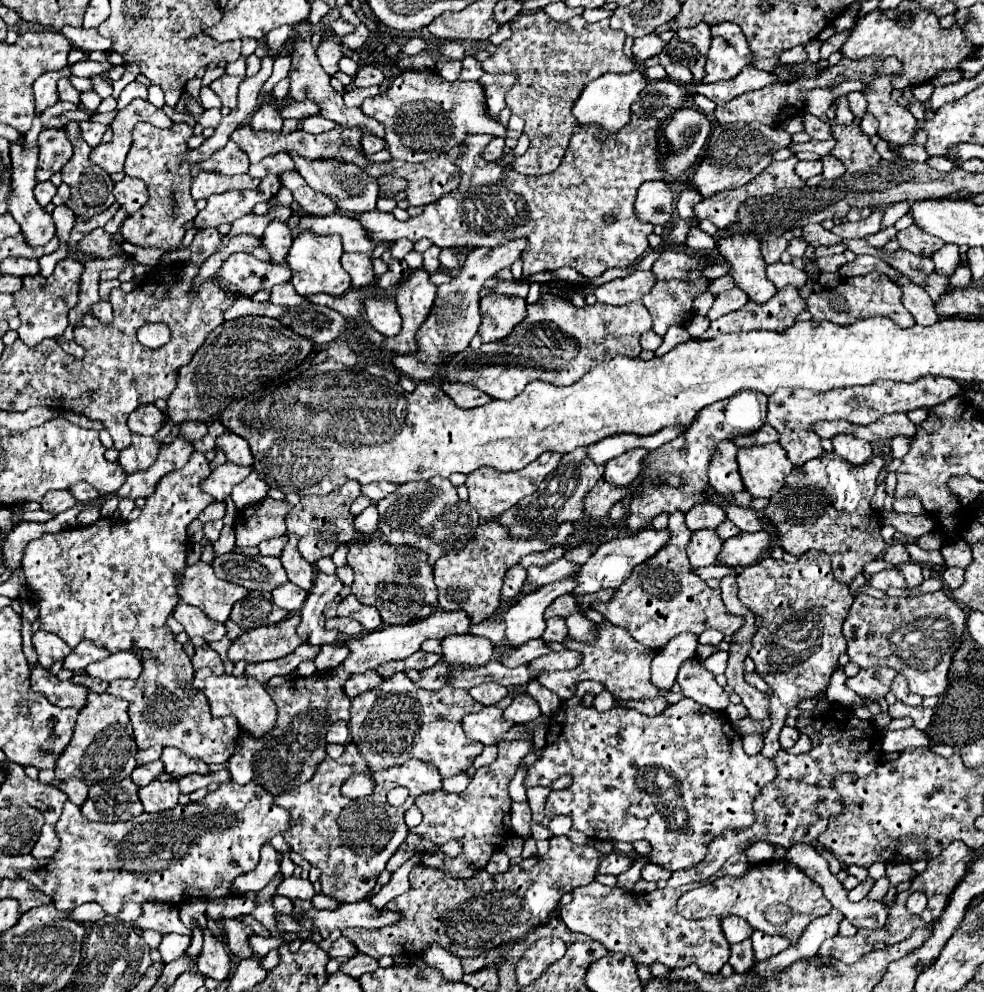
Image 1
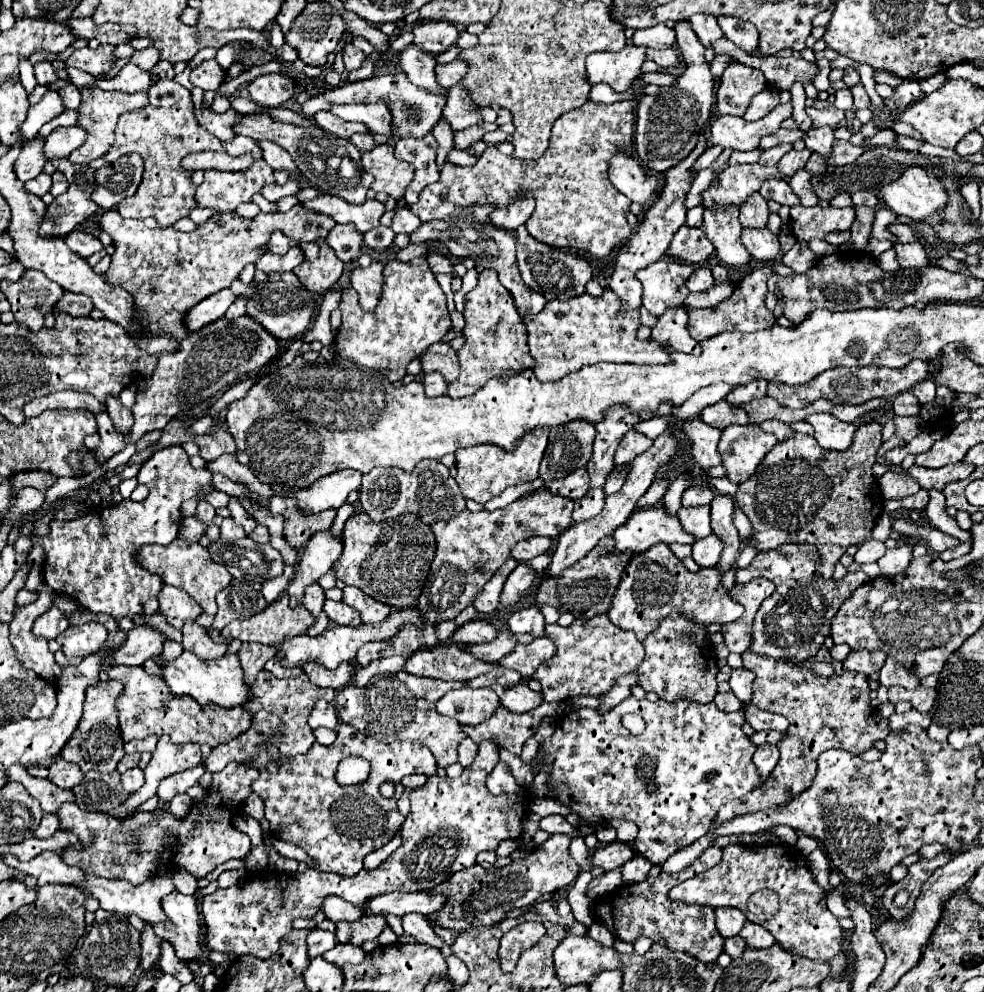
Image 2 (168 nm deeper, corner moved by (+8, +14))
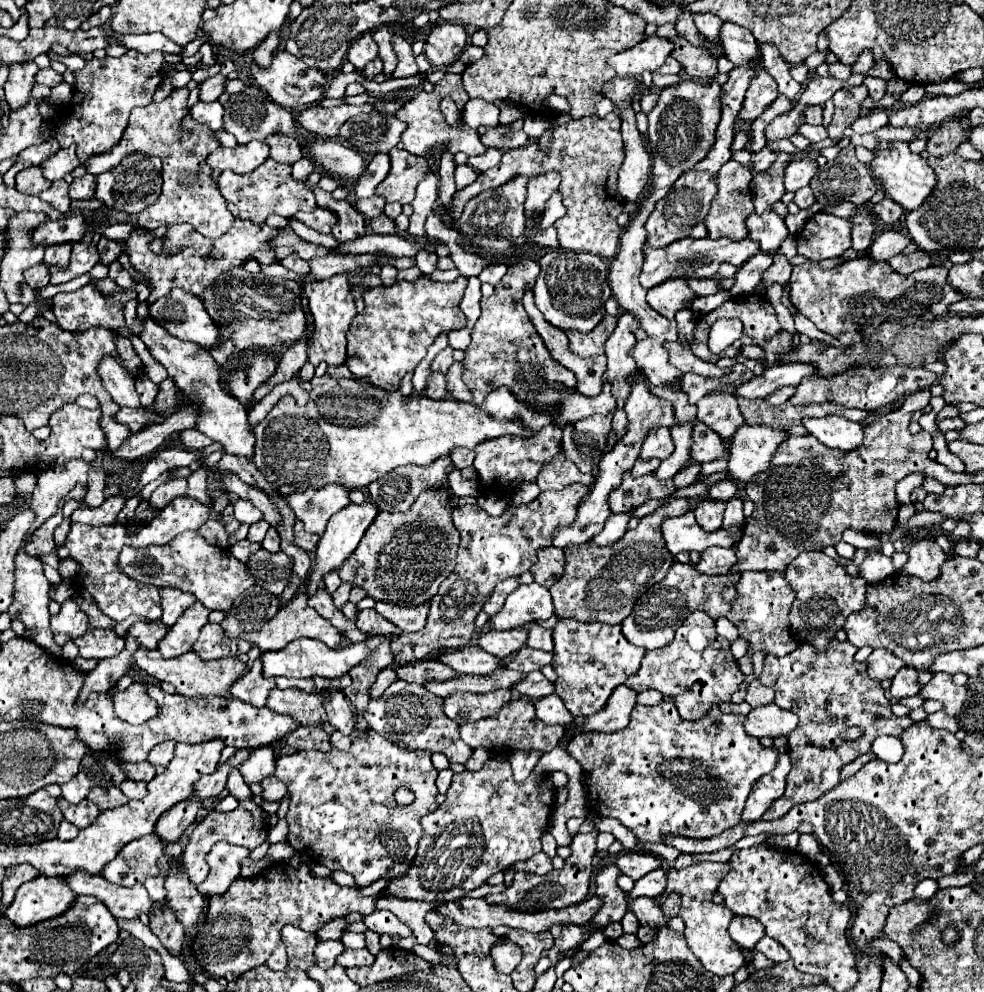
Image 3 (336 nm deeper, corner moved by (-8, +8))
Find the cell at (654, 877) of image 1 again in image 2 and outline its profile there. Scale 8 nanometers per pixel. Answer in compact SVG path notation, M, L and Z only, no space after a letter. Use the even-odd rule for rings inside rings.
M636 854L632 860L628 860L622 866L622 874L624 874L624 884L632 884L632 882L642 882L648 874L648 870L654 864L648 862L648 858L644 858L642 854Z

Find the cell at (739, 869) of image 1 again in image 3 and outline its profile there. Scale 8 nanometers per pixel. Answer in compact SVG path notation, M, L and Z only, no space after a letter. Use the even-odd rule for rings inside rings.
M698 862L698 864L692 864L692 866L684 868L684 870L670 870L670 872L668 872L668 888L666 888L666 892L664 892L664 894L676 892L676 894L682 896L680 918L682 918L684 924L686 924L684 936L686 936L686 940L688 940L688 946L690 946L690 950L696 954L696 958L702 962L702 966L704 966L708 972L716 974L716 976L732 976L732 974L736 974L736 970L744 964L744 956L742 956L740 948L738 948L736 942L728 936L728 924L730 924L730 920L734 918L734 914L728 912L728 908L716 906L716 904L712 902L712 894L716 892L716 888L718 888L720 880L724 878L724 874L728 872L728 868L730 868L728 864Z

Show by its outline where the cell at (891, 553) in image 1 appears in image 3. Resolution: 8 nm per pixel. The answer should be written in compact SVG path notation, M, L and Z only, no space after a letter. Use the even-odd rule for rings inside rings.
M878 550L868 552L864 562L858 566L858 574L866 582L880 582L880 580L888 578L892 572L896 572L894 566L892 566L892 558L880 554Z

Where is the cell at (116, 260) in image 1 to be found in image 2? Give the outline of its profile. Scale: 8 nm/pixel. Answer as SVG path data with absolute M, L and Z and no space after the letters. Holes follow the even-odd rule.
M72 232L72 234L66 236L66 242L68 242L70 250L80 254L82 258L90 258L94 252L104 248L102 242L96 236L88 234L88 232Z

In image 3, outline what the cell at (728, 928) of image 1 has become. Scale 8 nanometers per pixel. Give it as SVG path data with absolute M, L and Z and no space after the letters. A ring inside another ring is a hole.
M734 916L728 928L728 934L738 946L752 950L764 936L764 926L758 920L752 920L748 916Z

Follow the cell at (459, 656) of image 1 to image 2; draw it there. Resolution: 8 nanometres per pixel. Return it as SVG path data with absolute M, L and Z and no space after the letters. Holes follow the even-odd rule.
M472 620L466 622L464 626L454 630L454 644L458 646L472 646L472 644L480 644L480 642L490 642L492 638L496 638L498 630L492 628L486 620Z

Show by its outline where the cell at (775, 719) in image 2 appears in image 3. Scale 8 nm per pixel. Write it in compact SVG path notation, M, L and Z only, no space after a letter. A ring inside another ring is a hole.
M766 704L760 708L750 710L750 714L744 720L744 730L752 738L778 738L788 736L792 728L796 728L798 720L794 712L776 708L776 704Z

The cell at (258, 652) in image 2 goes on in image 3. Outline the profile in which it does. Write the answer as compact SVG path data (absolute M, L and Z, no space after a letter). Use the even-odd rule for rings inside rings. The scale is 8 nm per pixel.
M256 660L252 670L230 688L230 694L232 694L232 698L250 702L252 706L266 706L268 694L274 686L276 686L274 680L260 676L260 660Z

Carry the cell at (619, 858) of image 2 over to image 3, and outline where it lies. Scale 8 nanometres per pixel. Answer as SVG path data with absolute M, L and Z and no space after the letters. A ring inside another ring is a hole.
M626 852L624 856L616 858L618 868L628 874L634 882L640 880L644 874L656 870L662 866L662 860L654 854L646 854L646 852Z

